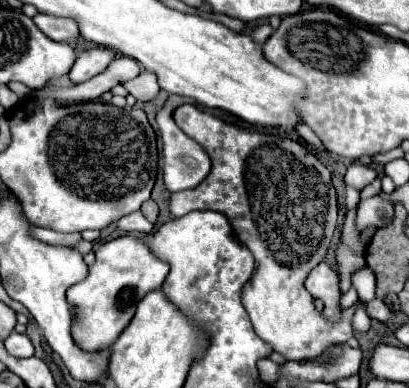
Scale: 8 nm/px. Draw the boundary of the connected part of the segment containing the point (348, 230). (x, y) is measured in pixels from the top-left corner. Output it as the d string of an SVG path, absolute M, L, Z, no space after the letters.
M358 206L346 214L342 225L342 241L355 253L364 254L366 246L360 242L360 232L355 226Z

